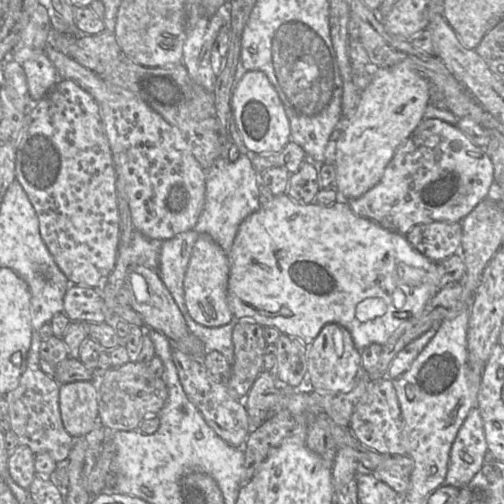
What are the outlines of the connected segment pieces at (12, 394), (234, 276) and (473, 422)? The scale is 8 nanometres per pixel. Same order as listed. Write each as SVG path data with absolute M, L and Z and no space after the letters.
M26 369L20 377L18 386L8 392L7 401L10 430L19 441L34 453L47 452L57 462L67 459L74 443L74 438L65 430L60 413L60 384L51 376Z
M286 193L277 195L273 200L261 206L259 210L243 220L228 255L230 262L228 304L234 318L252 318L247 321L255 321L264 327L275 327L281 334L299 339L305 345L310 345L324 326L330 323L337 323L350 332L355 347L359 351L373 343L384 346L394 332L404 322L417 316L440 290L439 272L431 259L415 249L405 235L390 231L372 220L356 215L346 200L337 201L330 206L322 206L315 203L298 203Z
M473 408L467 415L453 442L448 461L448 469L443 485L462 489L484 466L484 456L488 451L483 421L478 408Z

